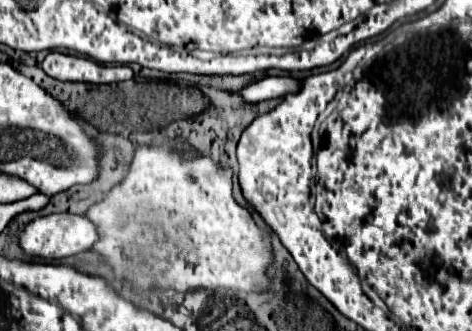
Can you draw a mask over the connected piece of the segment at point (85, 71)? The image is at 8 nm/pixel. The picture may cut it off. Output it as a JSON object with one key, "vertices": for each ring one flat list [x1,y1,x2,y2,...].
{"vertices":[[51,51,43,59,41,69,57,81,81,81,81,83,93,83,93,85,133,79,133,69,129,65,103,65,87,57,65,55,59,51]]}

